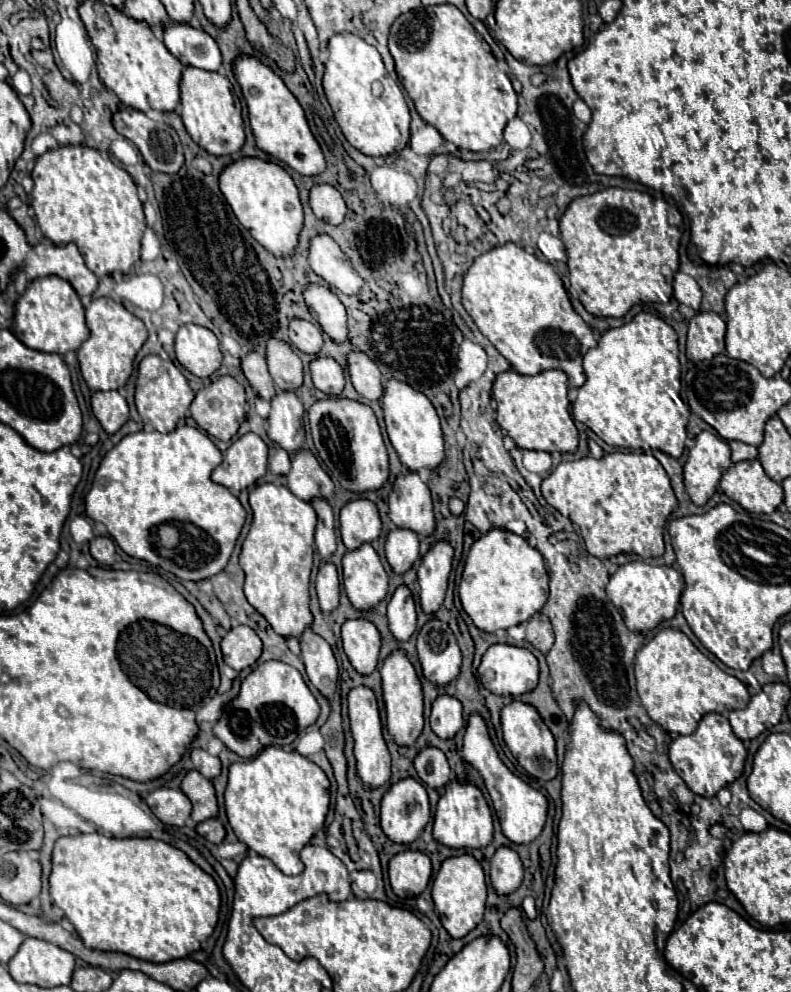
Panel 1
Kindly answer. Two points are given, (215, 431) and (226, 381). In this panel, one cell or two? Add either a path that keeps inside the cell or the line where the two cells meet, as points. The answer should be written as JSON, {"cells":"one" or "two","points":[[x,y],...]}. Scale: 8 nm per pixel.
{"cells":"one","points":[[225,406]]}

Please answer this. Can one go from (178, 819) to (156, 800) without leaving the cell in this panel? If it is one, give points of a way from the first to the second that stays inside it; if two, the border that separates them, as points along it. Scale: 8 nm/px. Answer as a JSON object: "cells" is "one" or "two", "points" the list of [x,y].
{"cells":"one","points":[[165,813]]}

